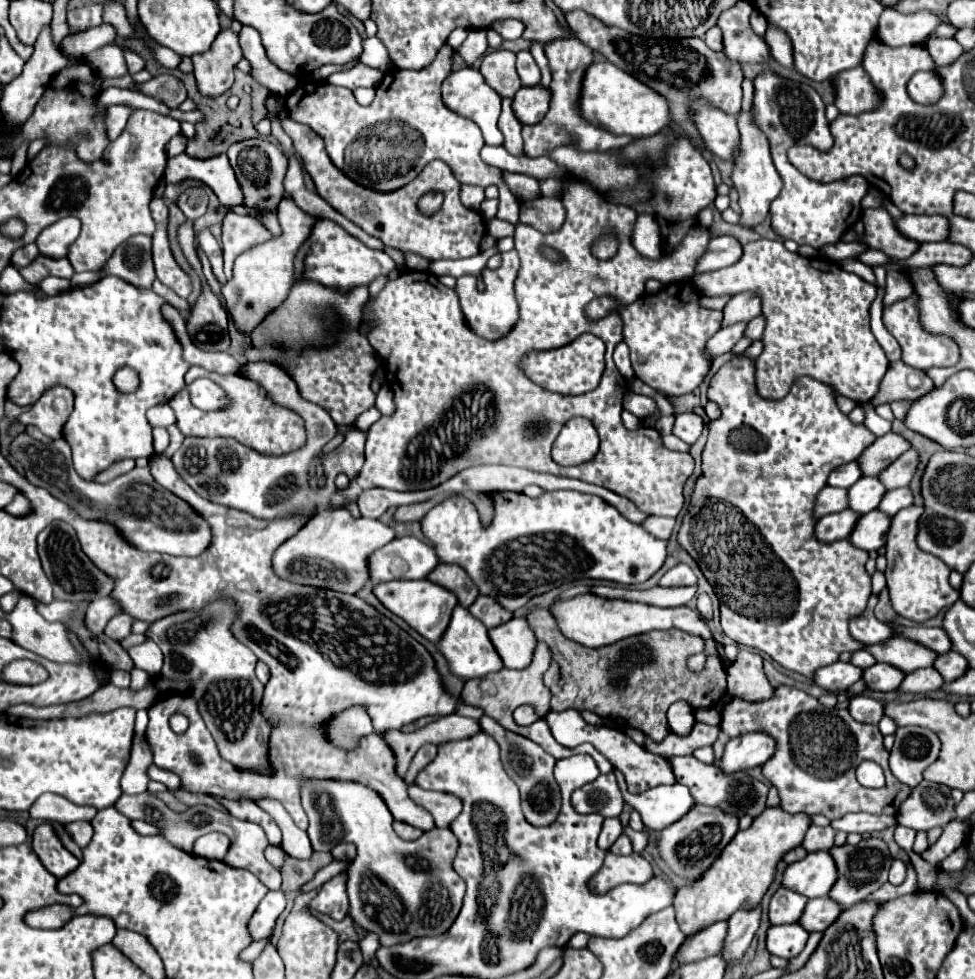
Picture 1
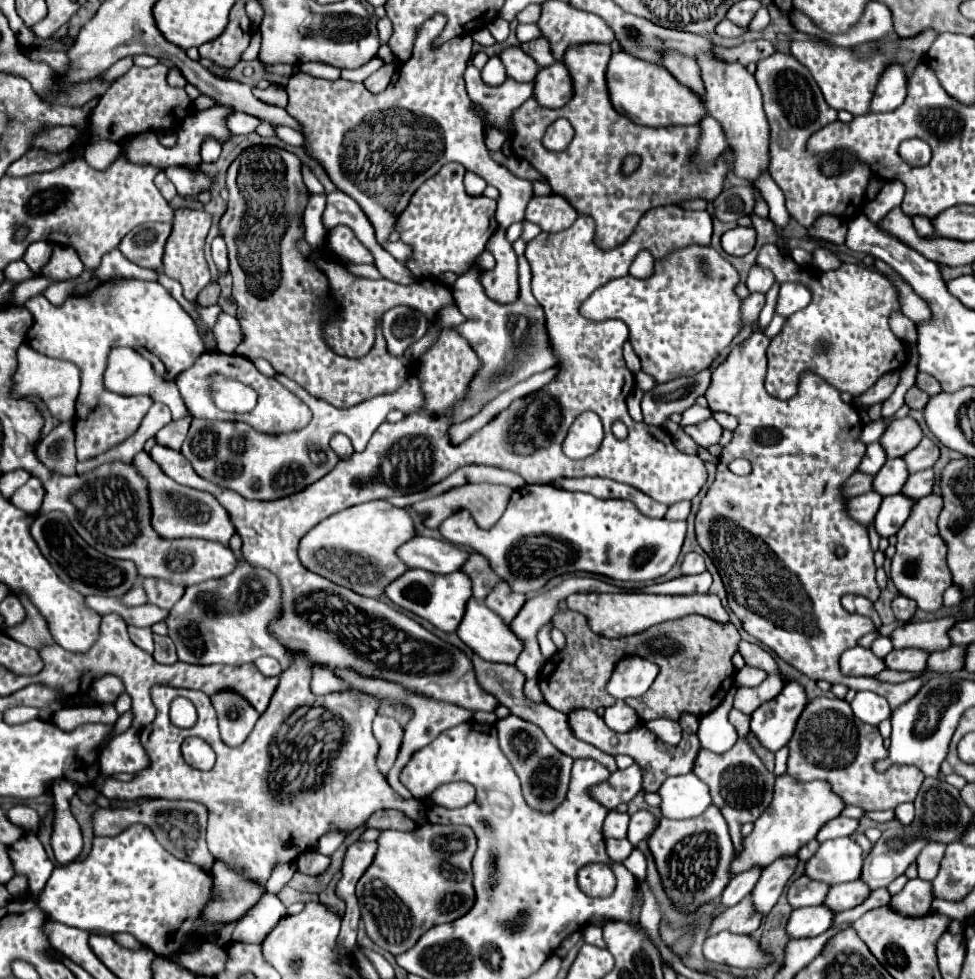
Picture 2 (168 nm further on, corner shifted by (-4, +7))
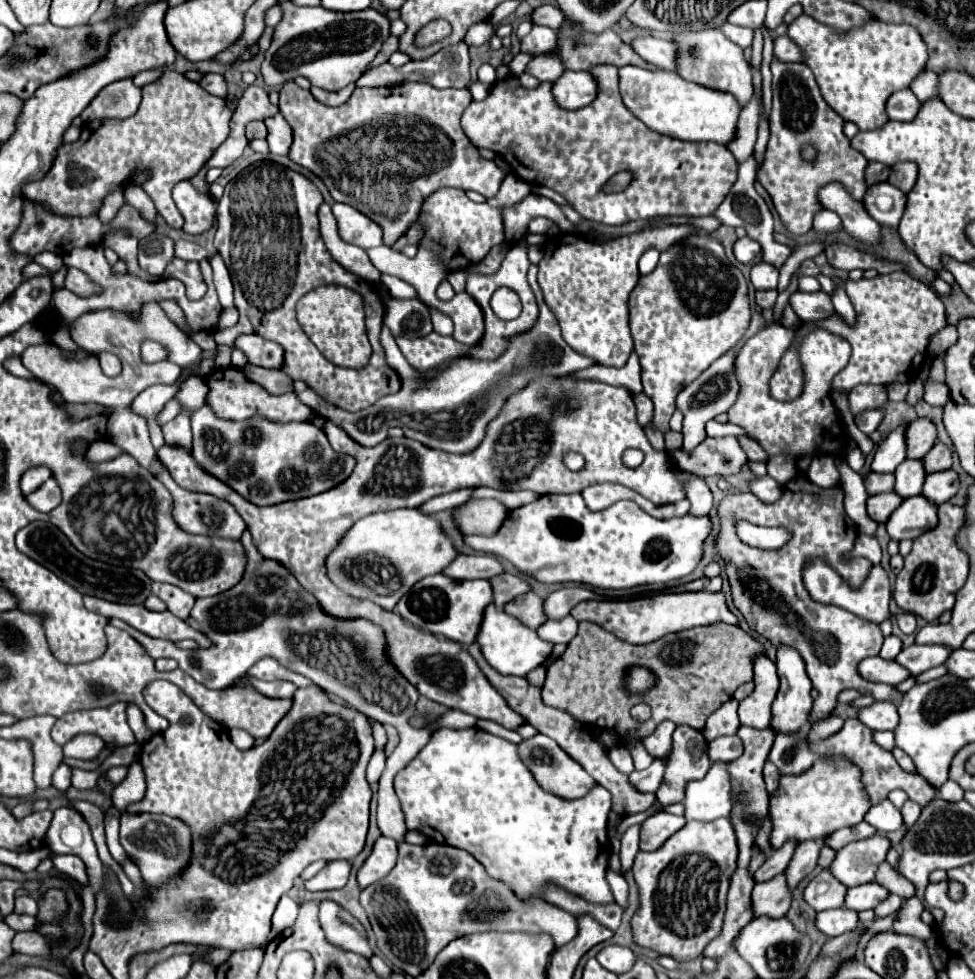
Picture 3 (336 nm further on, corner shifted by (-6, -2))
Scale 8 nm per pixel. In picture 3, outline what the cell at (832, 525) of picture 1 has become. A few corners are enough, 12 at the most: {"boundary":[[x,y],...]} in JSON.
{"boundary":[[894,491],[868,497],[868,515],[884,523],[902,503]]}

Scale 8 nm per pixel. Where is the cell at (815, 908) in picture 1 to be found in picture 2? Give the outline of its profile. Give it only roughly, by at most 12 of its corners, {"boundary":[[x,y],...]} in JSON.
{"boundary":[[860,880],[830,886],[824,906],[838,914],[858,906],[870,888]]}

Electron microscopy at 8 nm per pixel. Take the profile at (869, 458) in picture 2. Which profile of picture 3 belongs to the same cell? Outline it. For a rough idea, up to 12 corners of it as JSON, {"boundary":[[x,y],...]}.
{"boundary":[[906,427],[878,445],[872,471],[892,473],[906,459]]}

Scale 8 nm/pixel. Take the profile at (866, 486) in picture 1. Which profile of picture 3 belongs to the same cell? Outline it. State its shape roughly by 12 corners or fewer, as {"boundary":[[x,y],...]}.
{"boundary":[[906,459],[894,471],[894,491],[920,495],[926,471],[922,459]]}

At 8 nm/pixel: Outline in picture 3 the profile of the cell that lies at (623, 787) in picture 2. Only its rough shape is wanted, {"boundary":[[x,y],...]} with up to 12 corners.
{"boundary":[[666,757],[654,759],[644,771],[634,771],[630,783],[654,793],[662,783]]}

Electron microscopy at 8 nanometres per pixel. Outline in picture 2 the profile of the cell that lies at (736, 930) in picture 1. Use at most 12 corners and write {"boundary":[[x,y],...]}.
{"boundary":[[780,858],[750,894],[754,912],[768,916],[798,858]]}

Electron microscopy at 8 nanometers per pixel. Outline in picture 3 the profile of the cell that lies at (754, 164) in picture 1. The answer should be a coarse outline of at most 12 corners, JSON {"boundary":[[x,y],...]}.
{"boundary":[[720,29],[682,31],[676,71],[744,107],[754,93],[742,49]]}

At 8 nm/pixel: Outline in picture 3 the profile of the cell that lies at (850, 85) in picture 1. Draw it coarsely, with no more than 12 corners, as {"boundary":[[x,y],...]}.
{"boundary":[[910,89],[896,91],[886,113],[894,121],[912,121],[922,103]]}

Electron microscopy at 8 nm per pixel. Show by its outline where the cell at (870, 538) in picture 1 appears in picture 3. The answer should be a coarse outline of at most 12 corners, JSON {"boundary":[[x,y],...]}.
{"boundary":[[924,495],[902,501],[886,529],[896,541],[936,527],[936,503]]}

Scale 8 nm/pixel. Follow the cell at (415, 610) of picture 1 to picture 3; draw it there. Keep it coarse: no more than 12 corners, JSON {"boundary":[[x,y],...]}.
{"boundary":[[428,575],[394,611],[422,631],[476,641],[490,581]]}

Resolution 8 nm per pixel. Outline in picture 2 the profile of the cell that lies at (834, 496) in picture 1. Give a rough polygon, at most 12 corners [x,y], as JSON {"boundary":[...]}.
{"boundary":[[854,472],[842,484],[842,496],[854,498],[872,490],[872,476]]}

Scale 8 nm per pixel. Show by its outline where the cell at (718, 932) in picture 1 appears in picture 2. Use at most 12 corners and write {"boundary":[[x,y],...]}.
{"boundary":[[750,896],[712,922],[708,936],[722,930],[752,934],[762,916]]}

